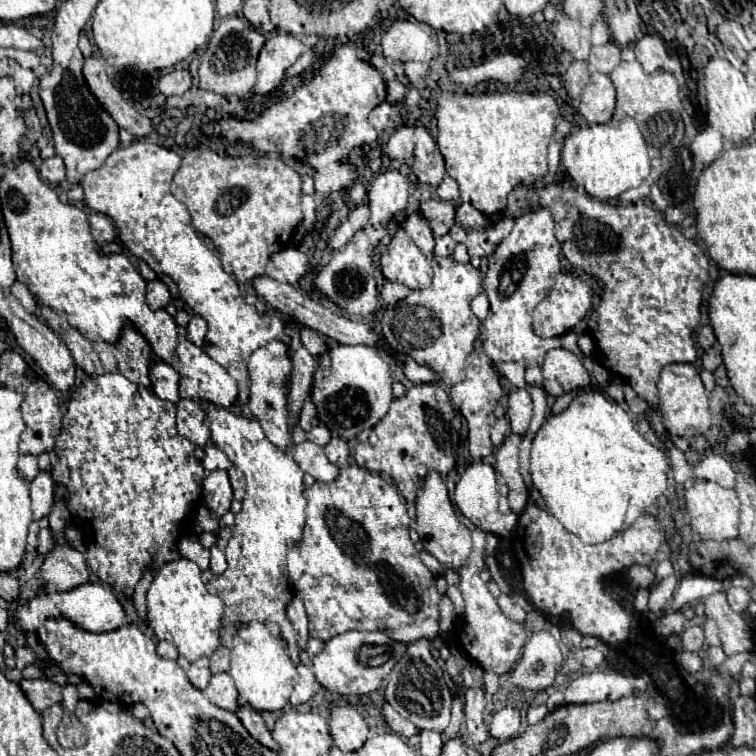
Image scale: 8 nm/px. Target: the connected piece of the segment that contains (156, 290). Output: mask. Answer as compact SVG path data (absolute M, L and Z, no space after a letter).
M161 280L147 282L147 304L149 304L153 310L165 308L169 302L171 302L169 290L167 290L167 286L165 286Z

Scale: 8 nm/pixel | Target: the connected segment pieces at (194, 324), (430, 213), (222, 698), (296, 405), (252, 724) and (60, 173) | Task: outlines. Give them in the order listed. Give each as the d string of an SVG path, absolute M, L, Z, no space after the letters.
M193 316L189 326L187 326L187 334L189 334L189 340L195 344L195 346L203 346L203 338L207 334L207 322L201 318L201 316Z
M425 200L425 202L421 202L419 214L429 222L435 236L443 236L453 226L455 206L451 202L445 202L445 200L439 200L439 202Z
M225 672L211 676L211 682L205 688L205 694L215 706L223 710L233 712L237 708L237 688L233 684L233 678Z
M297 348L291 354L291 360L293 360L293 374L291 374L291 386L287 394L287 408L289 408L289 426L293 428L299 426L301 408L309 398L317 360L305 348Z
M239 706L239 708L235 710L235 714L237 714L237 718L241 720L241 724L247 728L247 732L249 732L257 742L261 742L263 746L267 746L267 748L271 748L271 750L279 750L279 744L271 738L271 732L269 732L267 724L265 724L265 720L261 718L261 714L259 714L257 710L253 710L253 708L249 708L249 706Z
M53 156L53 158L47 158L43 160L41 168L39 168L41 176L51 184L51 186L57 186L65 180L65 164L59 156Z

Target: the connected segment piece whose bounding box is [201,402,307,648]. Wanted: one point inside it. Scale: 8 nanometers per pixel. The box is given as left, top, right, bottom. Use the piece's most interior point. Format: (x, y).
(271, 520)

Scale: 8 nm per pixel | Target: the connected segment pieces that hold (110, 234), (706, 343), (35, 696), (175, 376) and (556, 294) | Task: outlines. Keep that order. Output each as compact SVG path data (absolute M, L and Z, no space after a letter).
M91 214L89 216L89 226L91 226L91 236L99 244L111 242L115 238L115 226L113 226L111 218L105 216L105 214Z
M709 324L701 326L701 330L697 334L697 340L699 340L699 344L701 344L703 350L707 350L707 348L711 348L715 344L715 334L713 334L713 330L711 330Z
M23 678L19 682L19 686L37 712L43 712L45 708L49 708L55 702L61 702L61 686L49 678L45 678L45 680L43 678L37 678L37 680Z
M157 362L149 370L151 392L161 400L179 402L179 372L165 362Z
M559 274L551 294L535 306L533 330L541 338L569 332L591 308L593 290L573 274Z

